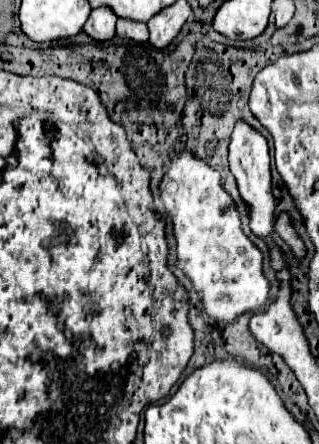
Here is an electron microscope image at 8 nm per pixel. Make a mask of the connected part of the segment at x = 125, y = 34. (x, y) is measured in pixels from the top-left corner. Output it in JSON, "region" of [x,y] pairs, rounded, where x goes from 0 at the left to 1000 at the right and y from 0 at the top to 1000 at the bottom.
{"region":[[[376,41],[364,50],[364,86],[395,86],[395,90],[414,90],[414,95],[451,99],[464,90],[464,63],[458,63],[458,54]]]}

